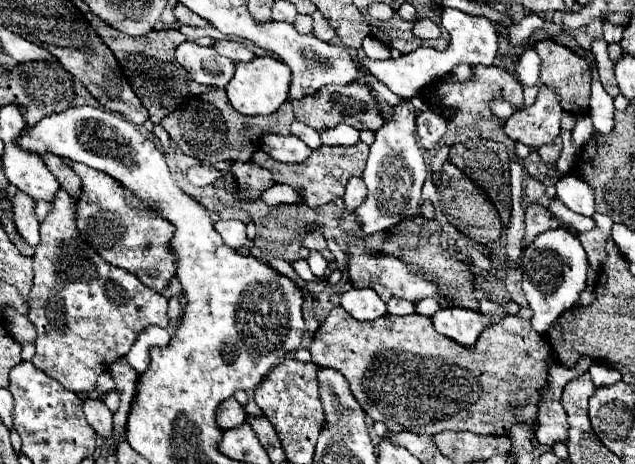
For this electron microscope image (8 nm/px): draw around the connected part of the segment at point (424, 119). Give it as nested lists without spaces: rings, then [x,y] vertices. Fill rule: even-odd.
[[[431,110],[419,112],[417,132],[419,132],[419,144],[425,150],[435,150],[443,138],[443,134],[447,132],[447,122],[445,122],[445,118],[441,118],[439,114],[435,114]]]

